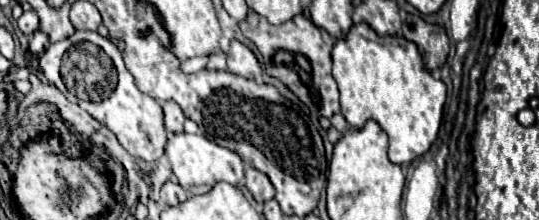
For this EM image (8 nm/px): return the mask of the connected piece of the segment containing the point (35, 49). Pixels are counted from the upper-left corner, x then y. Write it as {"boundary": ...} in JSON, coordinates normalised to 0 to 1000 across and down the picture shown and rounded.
{"boundary":[[[65,145],[59,177],[54,191],[54,236],[63,255],[71,259],[72,245],[80,241],[83,214],[89,205],[89,173],[78,145]]]}

